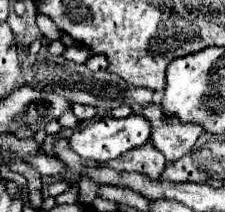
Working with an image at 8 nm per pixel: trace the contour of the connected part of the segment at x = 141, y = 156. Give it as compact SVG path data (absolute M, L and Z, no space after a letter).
M148 141L146 145L142 145L140 149L132 149L116 159L112 159L110 163L104 163L108 167L114 169L124 169L124 171L140 171L146 173L148 177L160 177L166 165L166 157Z

